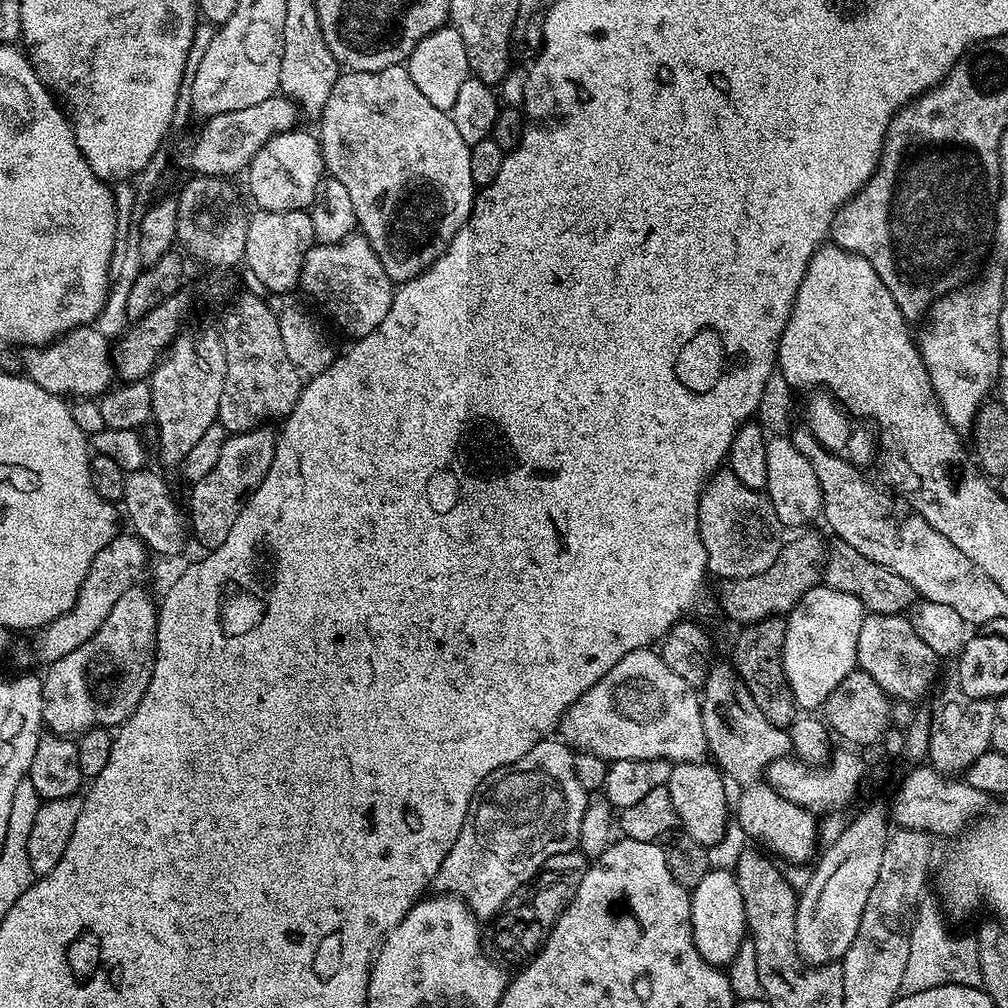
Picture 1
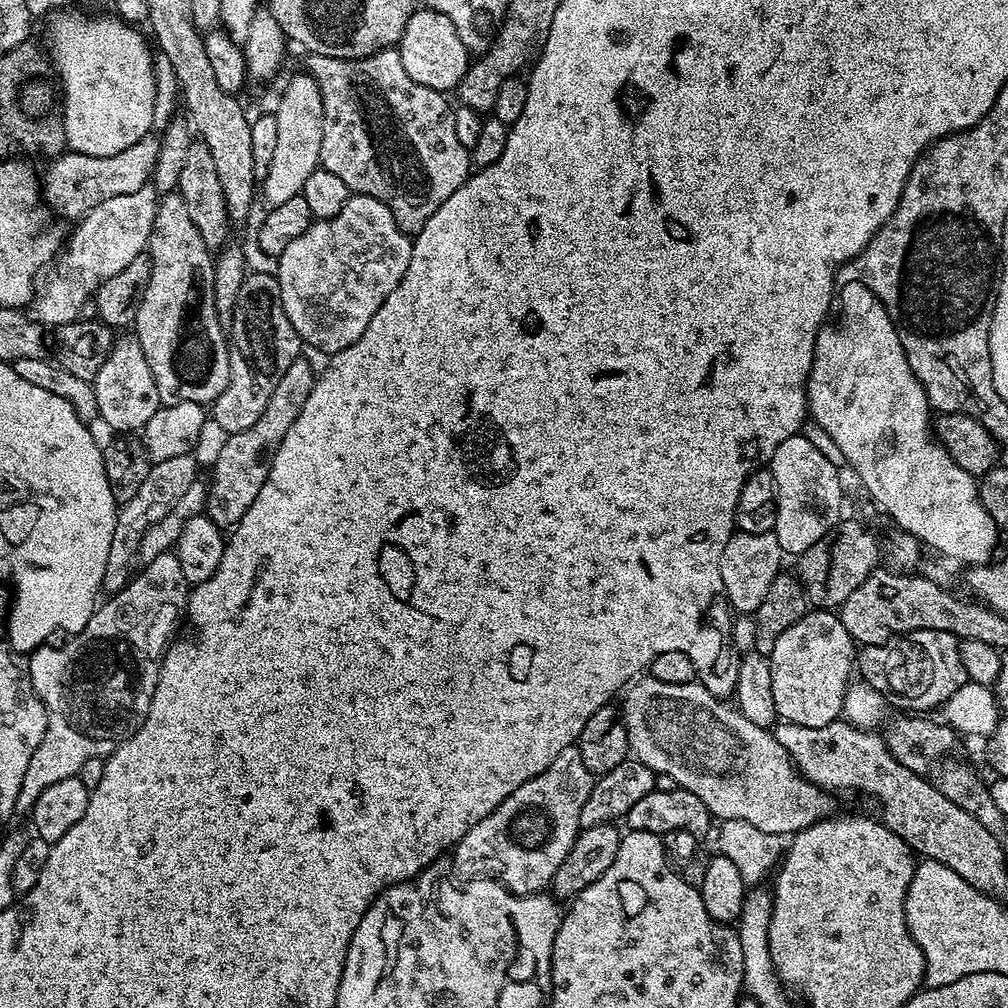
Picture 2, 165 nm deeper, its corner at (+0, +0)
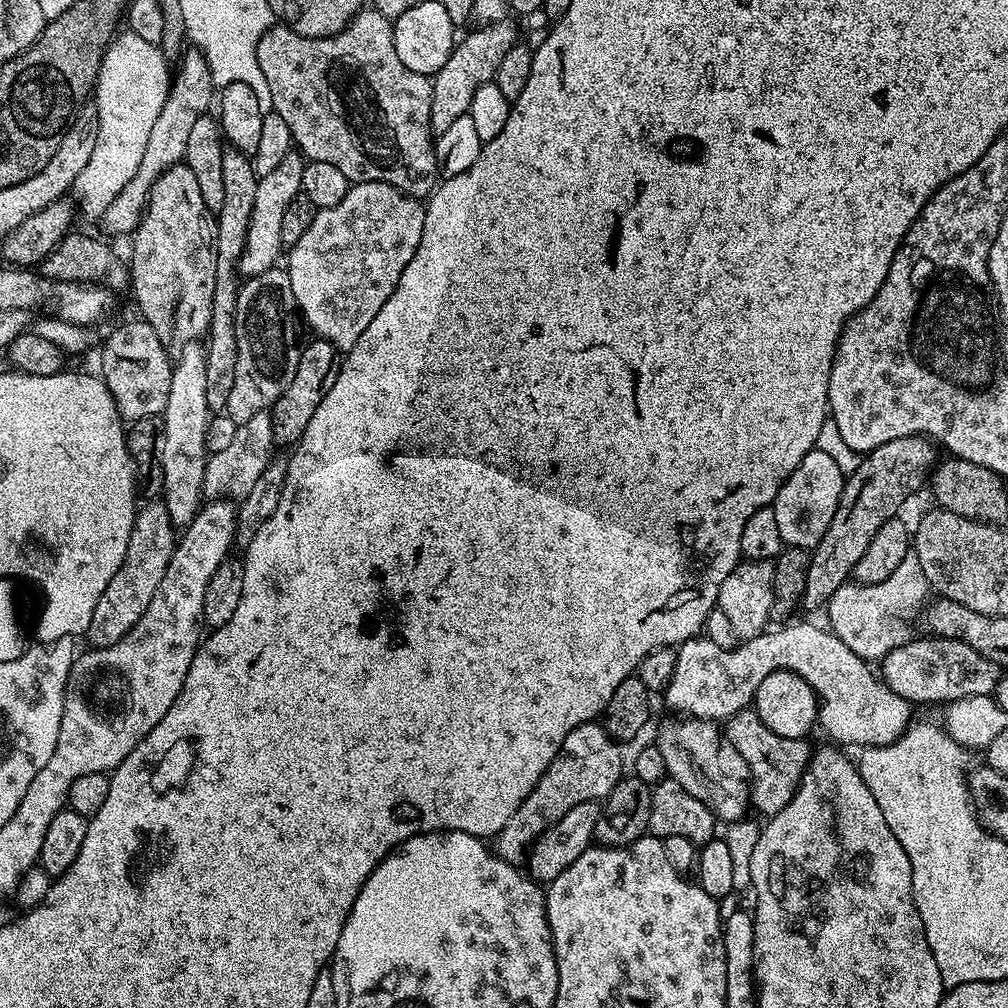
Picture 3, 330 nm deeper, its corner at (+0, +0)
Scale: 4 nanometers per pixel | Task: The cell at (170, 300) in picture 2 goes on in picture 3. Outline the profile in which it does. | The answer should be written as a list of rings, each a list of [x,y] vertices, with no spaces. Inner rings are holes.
[[[181,162],[170,166],[154,182],[152,189],[149,190],[148,203],[144,208],[144,214],[140,219],[140,224],[136,231],[131,233],[132,240],[132,260],[130,256],[130,293],[136,299],[136,304],[140,307],[139,315],[150,326],[154,326],[154,334],[169,350],[179,350],[185,348],[187,344],[195,344],[201,338],[207,337],[208,327],[210,326],[210,314],[212,313],[212,299],[214,298],[214,282],[216,281],[216,271],[218,270],[218,226],[214,213],[202,202],[202,194],[198,187],[198,181],[194,174],[188,169],[187,164]]]

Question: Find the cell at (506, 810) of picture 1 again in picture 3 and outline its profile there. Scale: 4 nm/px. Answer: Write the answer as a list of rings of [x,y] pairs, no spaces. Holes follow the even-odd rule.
[[[603,723],[583,724],[570,730],[570,734],[566,734],[566,742],[562,742],[560,753],[554,762],[550,762],[546,774],[538,778],[538,786],[530,790],[526,802],[514,810],[514,818],[510,818],[510,822],[506,822],[506,826],[502,826],[502,830],[494,837],[496,855],[501,856],[507,864],[519,865],[527,857],[534,841],[547,828],[554,826],[554,822],[558,822],[566,810],[582,802],[607,800],[626,772],[620,748],[621,745],[613,740]]]

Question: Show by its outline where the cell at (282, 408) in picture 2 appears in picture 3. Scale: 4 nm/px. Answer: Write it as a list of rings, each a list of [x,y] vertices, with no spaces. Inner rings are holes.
[[[312,338],[309,344],[305,343],[301,347],[298,370],[290,386],[286,386],[284,393],[272,403],[270,409],[277,445],[293,445],[304,435],[310,418],[314,418],[314,410],[318,410],[318,402],[326,398],[330,386],[334,386],[334,378],[338,378],[341,359],[341,353],[336,351],[334,345],[319,338]]]

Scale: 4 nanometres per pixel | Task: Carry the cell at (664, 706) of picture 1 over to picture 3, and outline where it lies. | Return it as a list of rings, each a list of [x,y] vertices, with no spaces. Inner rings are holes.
[[[696,716],[672,719],[676,720],[666,721],[654,738],[654,744],[662,752],[667,775],[690,790],[690,794],[694,794],[694,798],[698,798],[698,802],[705,804],[712,815],[721,821],[745,819],[747,812],[744,811],[750,808],[750,780],[747,775],[739,776],[728,769],[721,729],[713,721],[700,720]]]

